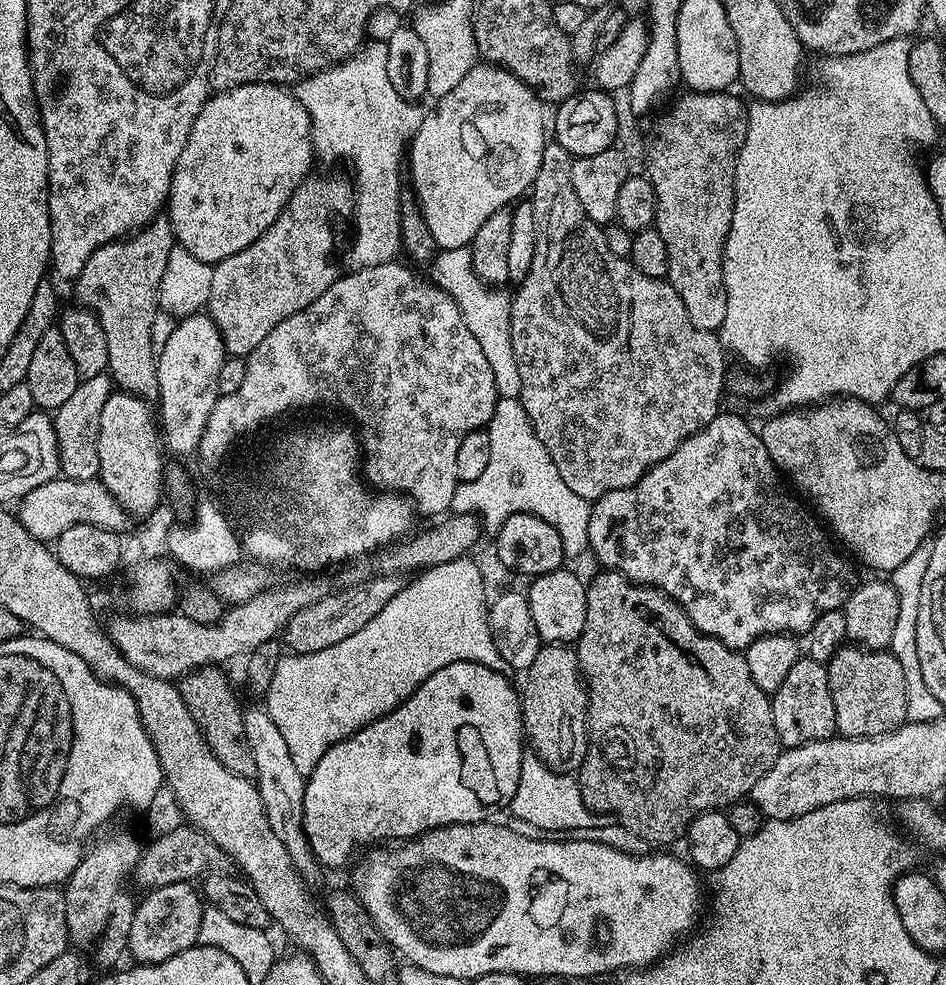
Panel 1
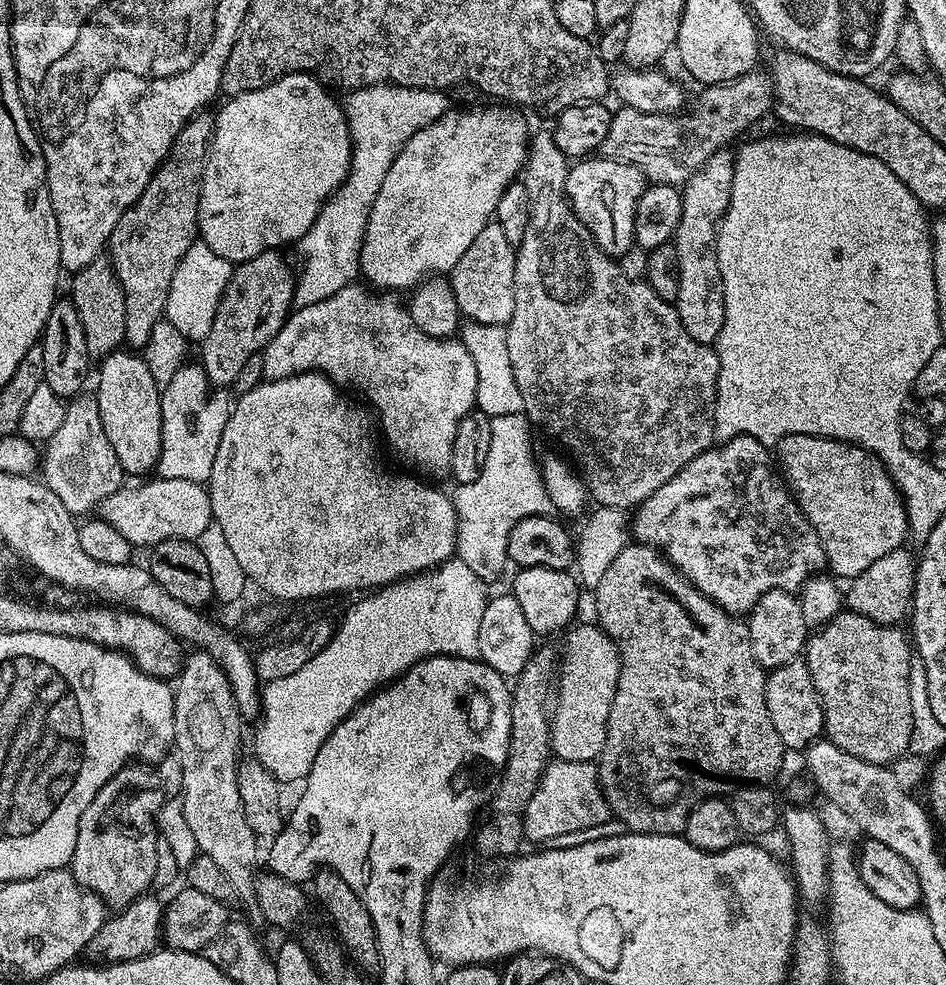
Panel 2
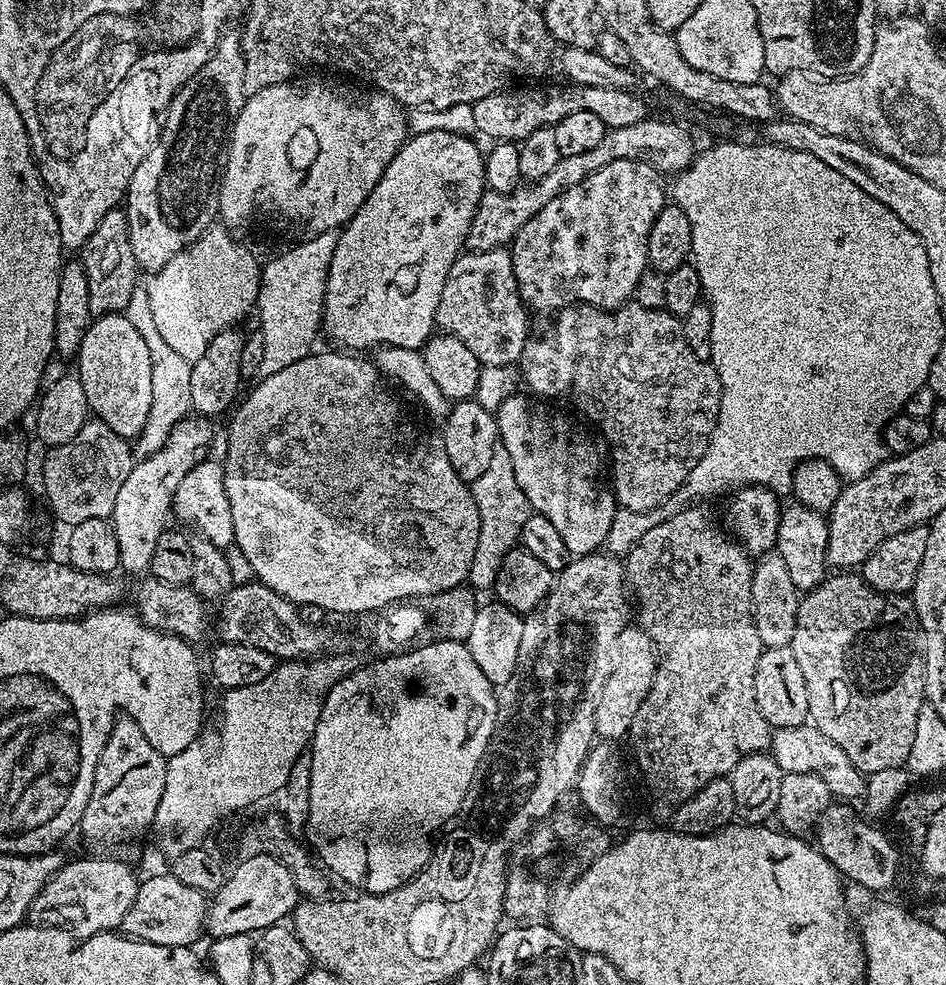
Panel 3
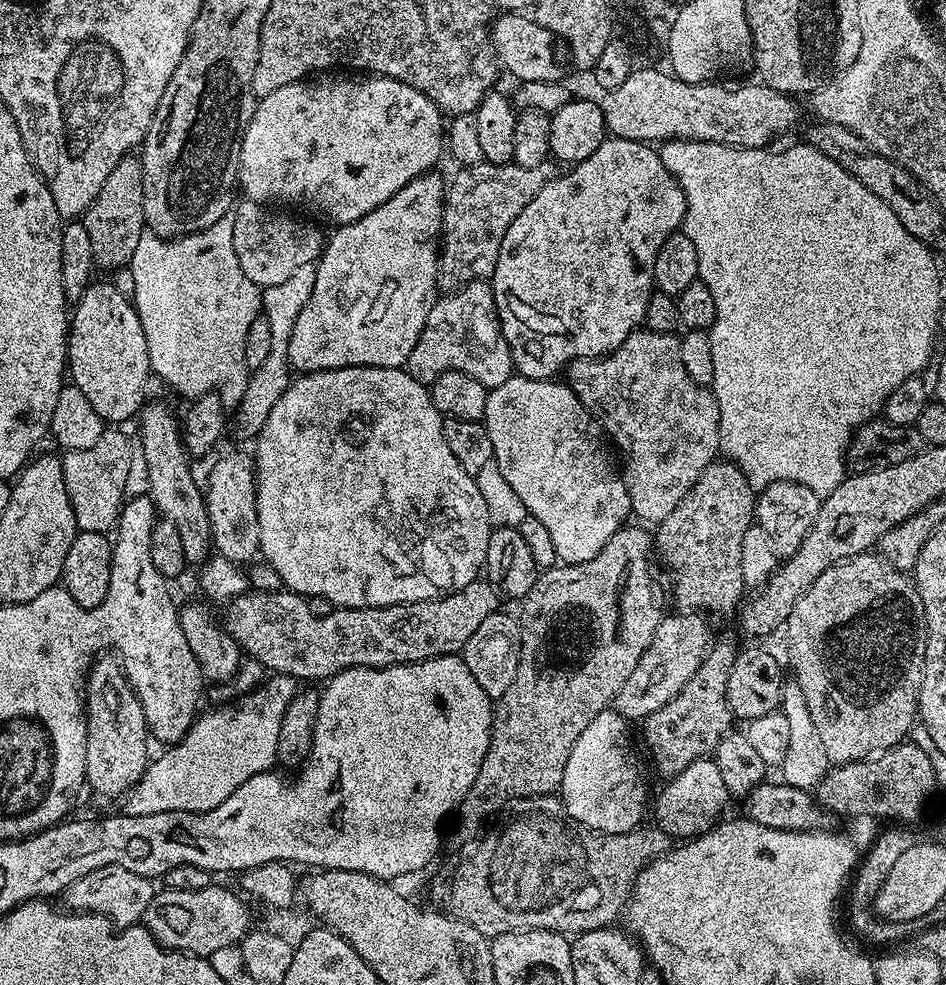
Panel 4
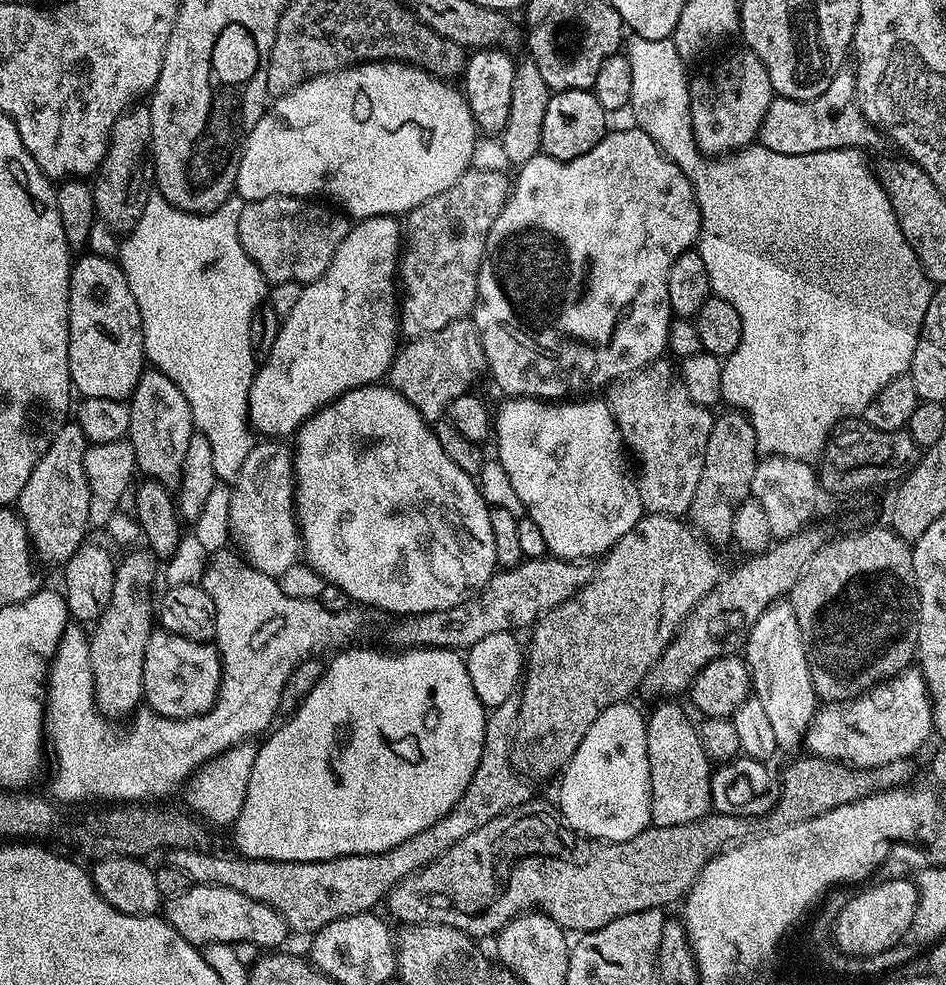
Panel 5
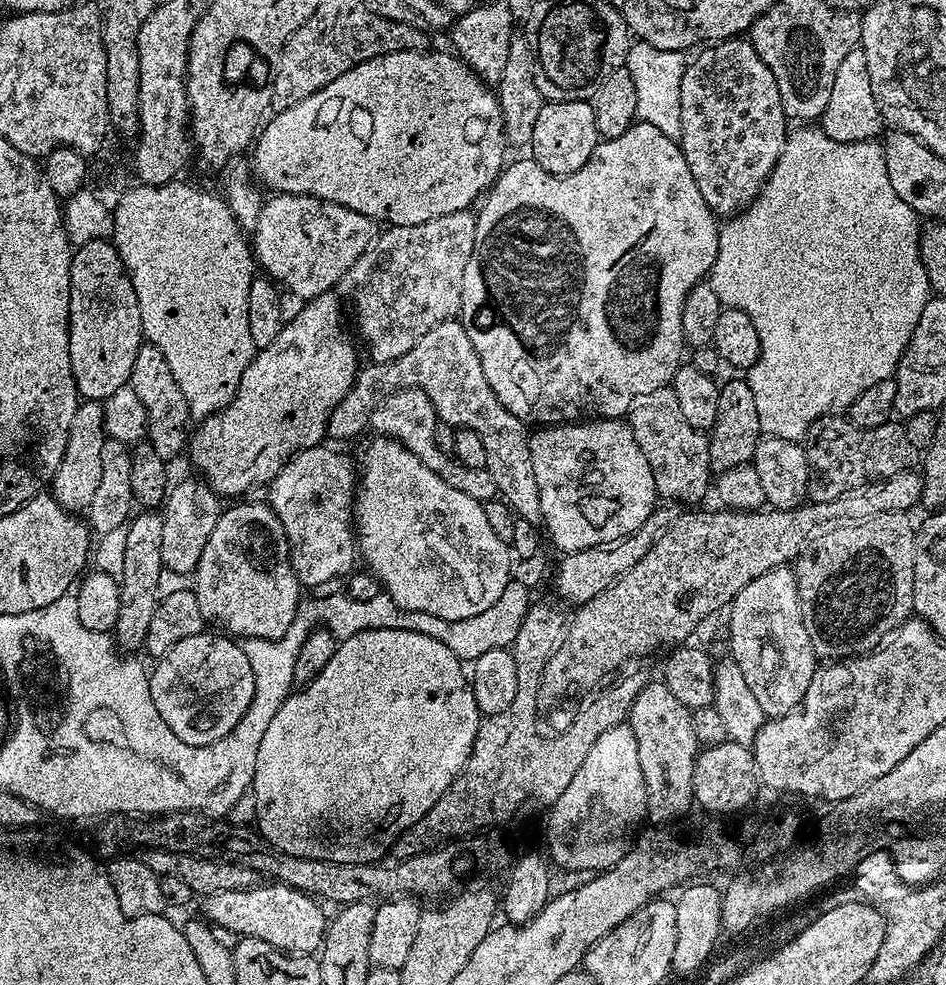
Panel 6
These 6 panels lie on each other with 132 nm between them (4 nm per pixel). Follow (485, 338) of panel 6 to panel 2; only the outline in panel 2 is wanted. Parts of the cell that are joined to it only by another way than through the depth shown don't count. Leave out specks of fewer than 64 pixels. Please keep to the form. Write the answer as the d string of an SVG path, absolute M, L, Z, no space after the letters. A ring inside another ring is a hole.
M580 158L569 167L564 193L572 203L574 214L584 223L586 230L590 230L596 245L607 256L619 258L627 248L633 247L634 214L645 187L644 173L633 164L603 158Z

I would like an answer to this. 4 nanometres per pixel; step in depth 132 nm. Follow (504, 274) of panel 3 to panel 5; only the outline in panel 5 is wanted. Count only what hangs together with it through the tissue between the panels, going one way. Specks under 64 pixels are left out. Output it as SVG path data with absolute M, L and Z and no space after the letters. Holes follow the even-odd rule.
M465 318L450 322L450 326L438 330L436 333L426 334L424 337L409 339L404 348L397 351L392 364L388 367L387 383L422 418L435 422L445 415L454 402L454 398L465 395L468 388L480 375L488 372L488 359L480 341L476 325L471 319Z

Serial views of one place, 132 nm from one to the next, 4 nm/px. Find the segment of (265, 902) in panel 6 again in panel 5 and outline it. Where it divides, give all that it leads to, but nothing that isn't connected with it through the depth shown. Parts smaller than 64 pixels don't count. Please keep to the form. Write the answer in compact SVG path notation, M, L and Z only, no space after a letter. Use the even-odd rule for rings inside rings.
M193 883L182 894L171 897L167 901L166 919L186 942L197 946L209 944L230 944L250 942L260 950L276 950L287 936L290 936L288 923L278 912L262 902L254 902L254 898L246 898L246 894L238 894L238 890L230 890L217 884Z

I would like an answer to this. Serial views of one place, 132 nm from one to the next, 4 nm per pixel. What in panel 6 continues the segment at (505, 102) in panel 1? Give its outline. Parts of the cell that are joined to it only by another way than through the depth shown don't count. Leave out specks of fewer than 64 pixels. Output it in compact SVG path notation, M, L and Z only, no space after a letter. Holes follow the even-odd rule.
M335 291L323 292L321 296L313 296L302 306L302 310L298 310L285 323L284 329L278 334L278 338L274 338L274 342L270 342L270 346L259 349L256 355L252 357L250 366L246 366L246 370L242 374L242 382L238 386L236 396L230 401L222 411L217 412L216 415L207 417L203 421L204 424L200 429L195 429L194 435L190 440L190 452L192 448L192 460L196 464L204 466L203 475L207 483L221 497L236 496L239 492L244 492L247 488L252 488L255 484L267 485L269 481L273 480L275 476L282 470L285 462L292 459L296 453L306 451L307 448L312 448L319 445L325 439L328 428L328 419L330 414L342 402L342 398L346 398L346 394L350 394L350 390L356 384L356 378L361 371L362 363L360 364L360 356L356 353L356 344L352 341L350 333L344 329L344 312L340 309L340 300L335 296Z

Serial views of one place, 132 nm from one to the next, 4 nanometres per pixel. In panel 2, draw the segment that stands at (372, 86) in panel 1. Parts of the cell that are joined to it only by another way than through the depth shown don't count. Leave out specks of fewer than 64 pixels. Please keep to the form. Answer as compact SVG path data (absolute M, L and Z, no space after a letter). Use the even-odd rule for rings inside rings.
M353 88L345 96L348 97L343 97L342 107L352 139L352 165L348 177L329 196L318 218L314 218L314 226L310 226L308 233L295 245L294 251L300 255L300 268L298 264L295 273L295 303L301 308L338 294L338 290L357 279L360 247L374 198L403 146L396 144L396 140L372 140L372 96L368 96L365 88Z

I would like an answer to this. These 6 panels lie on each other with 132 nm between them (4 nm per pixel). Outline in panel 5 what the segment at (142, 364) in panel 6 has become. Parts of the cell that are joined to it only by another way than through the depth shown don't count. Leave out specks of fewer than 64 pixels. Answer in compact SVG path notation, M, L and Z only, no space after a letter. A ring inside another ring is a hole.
M145 370L138 378L138 386L132 391L128 409L130 410L130 426L126 439L136 455L137 469L141 473L144 472L143 475L149 480L156 480L165 486L175 485L180 479L182 458L186 458L186 446L194 434L190 402L186 402L186 394L182 394L182 390L178 390L178 386L174 386L174 382L166 378L166 374L155 370Z

